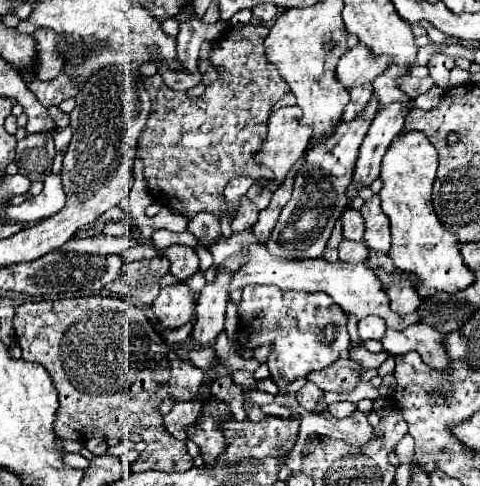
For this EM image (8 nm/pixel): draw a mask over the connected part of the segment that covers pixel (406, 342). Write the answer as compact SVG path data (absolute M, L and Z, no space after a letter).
M421 324L411 326L405 332L387 330L381 344L385 350L393 356L403 356L407 352L419 352L425 364L429 364L435 370L447 370L451 364L451 358L445 350L445 332L437 330L435 326Z

